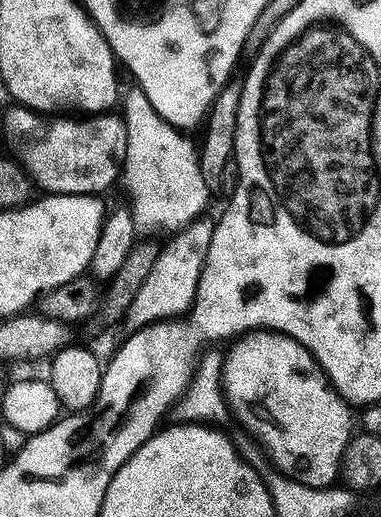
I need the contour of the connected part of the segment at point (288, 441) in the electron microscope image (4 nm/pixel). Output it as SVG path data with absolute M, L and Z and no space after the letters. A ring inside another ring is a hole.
M255 330L251 333L241 335L241 337L239 337L231 346L234 347L231 348L230 355L227 356L226 362L224 362L224 365L222 366L222 384L225 387L224 398L228 403L228 406L230 402L231 408L234 409L235 416L242 421L243 428L263 446L259 447L265 451L270 461L274 463L276 469L284 476L288 476L292 480L296 480L308 488L316 488L317 490L331 489L331 487L337 483L334 481L339 481L342 472L342 461L346 455L346 449L356 430L356 418L355 415L354 418L350 415L350 413L352 413L350 403L340 397L333 386L330 385L330 379L326 377L319 362L317 362L299 342L292 340L287 334L275 334L273 330Z

